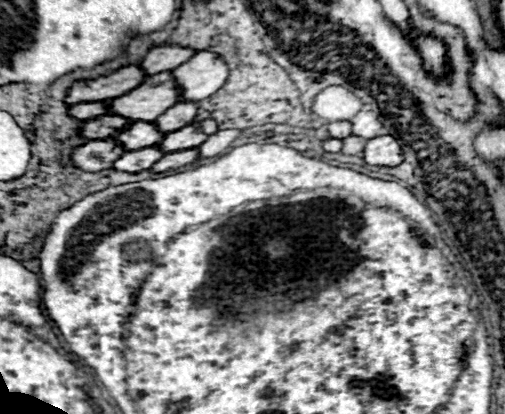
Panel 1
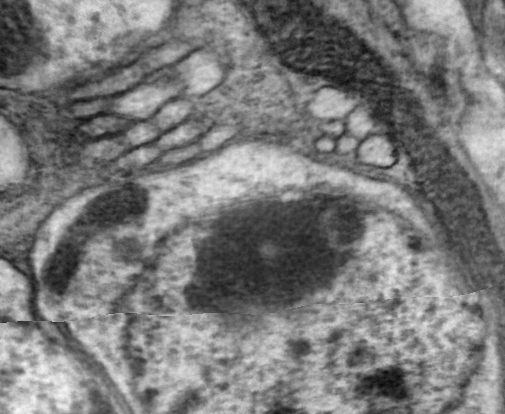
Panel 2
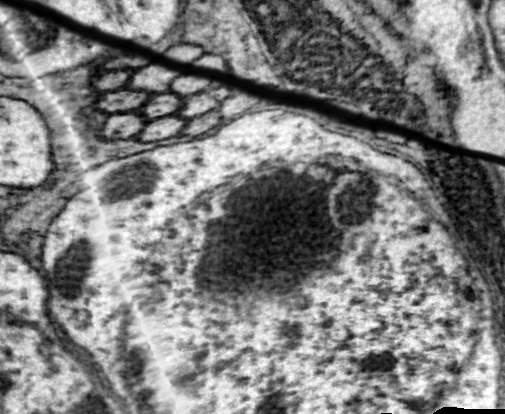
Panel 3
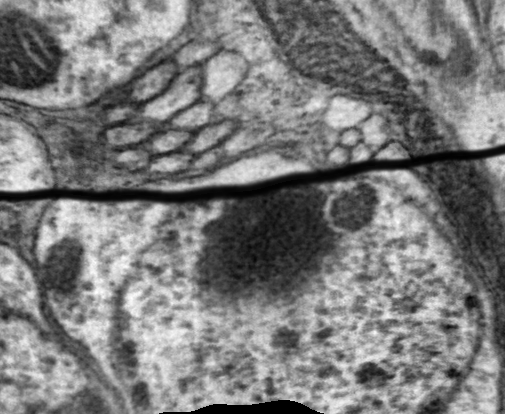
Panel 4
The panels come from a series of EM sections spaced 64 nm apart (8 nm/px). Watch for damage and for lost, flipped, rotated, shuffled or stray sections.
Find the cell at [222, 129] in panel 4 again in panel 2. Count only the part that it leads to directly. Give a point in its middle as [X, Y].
[190, 131]

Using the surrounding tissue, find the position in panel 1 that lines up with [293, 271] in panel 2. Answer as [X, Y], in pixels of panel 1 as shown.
[301, 270]

